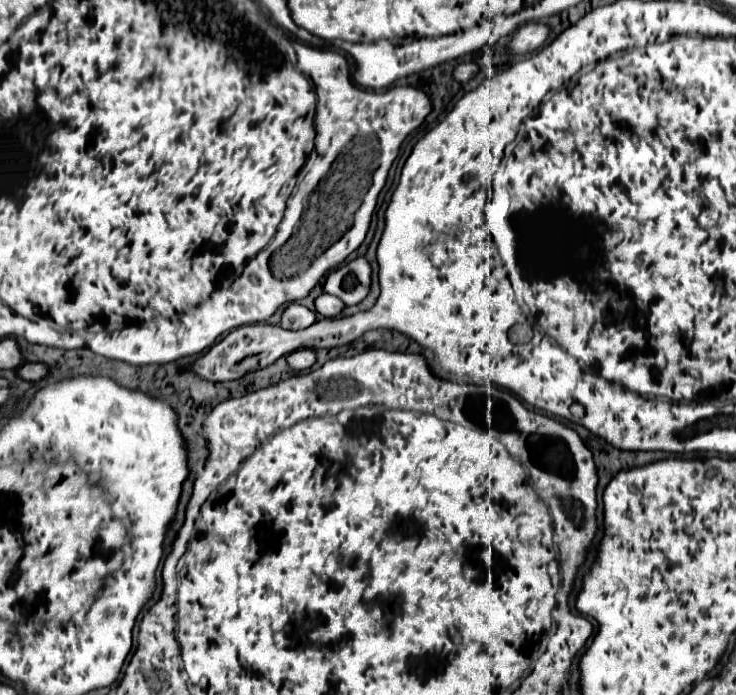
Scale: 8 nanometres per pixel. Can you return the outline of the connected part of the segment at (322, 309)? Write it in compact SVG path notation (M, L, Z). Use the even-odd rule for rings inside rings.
M321 294L313 304L315 304L315 310L325 318L335 318L345 308L345 304L337 296L329 296L329 294Z

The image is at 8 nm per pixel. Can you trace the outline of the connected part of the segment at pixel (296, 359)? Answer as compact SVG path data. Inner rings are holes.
M295 350L291 354L287 354L287 364L293 370L307 370L311 368L315 362L315 352L313 350Z

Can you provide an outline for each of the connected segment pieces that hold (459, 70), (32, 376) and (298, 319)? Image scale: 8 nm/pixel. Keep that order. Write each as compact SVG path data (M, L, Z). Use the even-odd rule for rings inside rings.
M461 62L453 70L453 78L463 84L463 82L469 82L477 72L479 72L479 66L475 62Z
M25 362L21 364L19 368L15 368L15 374L23 380L31 380L31 382L37 382L41 380L45 374L47 374L47 366L43 364L33 364L33 362Z
M289 304L281 312L281 322L279 326L285 330L303 330L315 322L315 312L301 306L301 304Z

